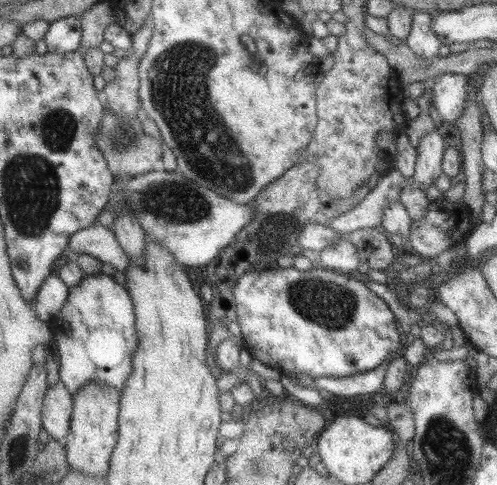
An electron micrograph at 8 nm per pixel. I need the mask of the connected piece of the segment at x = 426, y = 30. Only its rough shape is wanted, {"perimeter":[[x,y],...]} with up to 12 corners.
{"perimeter":[[415,11],[404,43],[419,61],[442,46],[426,12]]}

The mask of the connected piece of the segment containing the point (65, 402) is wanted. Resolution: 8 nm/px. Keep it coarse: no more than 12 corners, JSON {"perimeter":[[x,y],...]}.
{"perimeter":[[60,381],[46,389],[41,426],[63,442],[69,432],[72,396]]}

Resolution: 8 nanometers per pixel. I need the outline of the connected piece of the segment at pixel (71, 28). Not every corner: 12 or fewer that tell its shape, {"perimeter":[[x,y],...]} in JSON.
{"perimeter":[[79,17],[50,22],[47,53],[76,51],[82,36]]}

